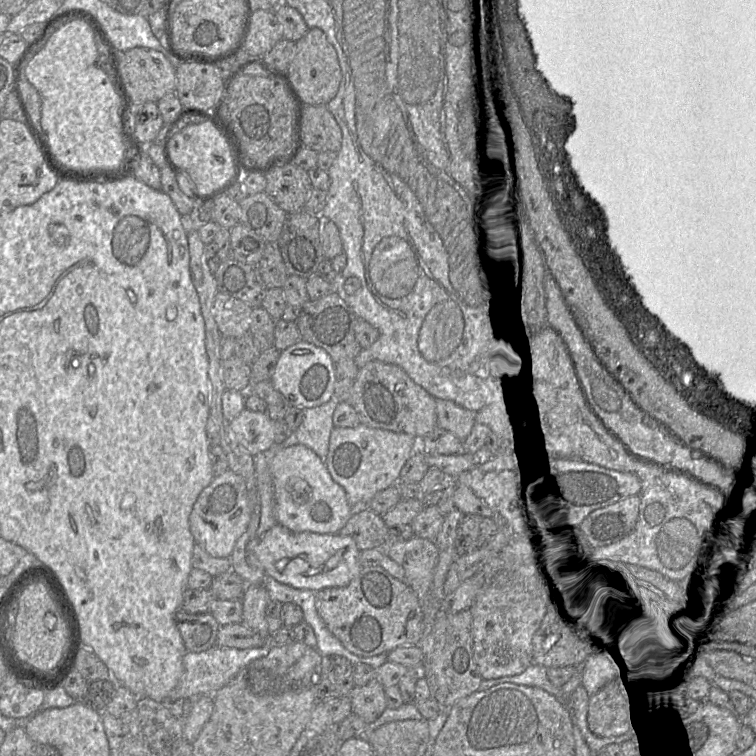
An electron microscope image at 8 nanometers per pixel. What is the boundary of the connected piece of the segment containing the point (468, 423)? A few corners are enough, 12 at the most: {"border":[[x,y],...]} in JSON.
{"border":[[435,400],[438,429],[463,444],[474,413],[452,401]]}

